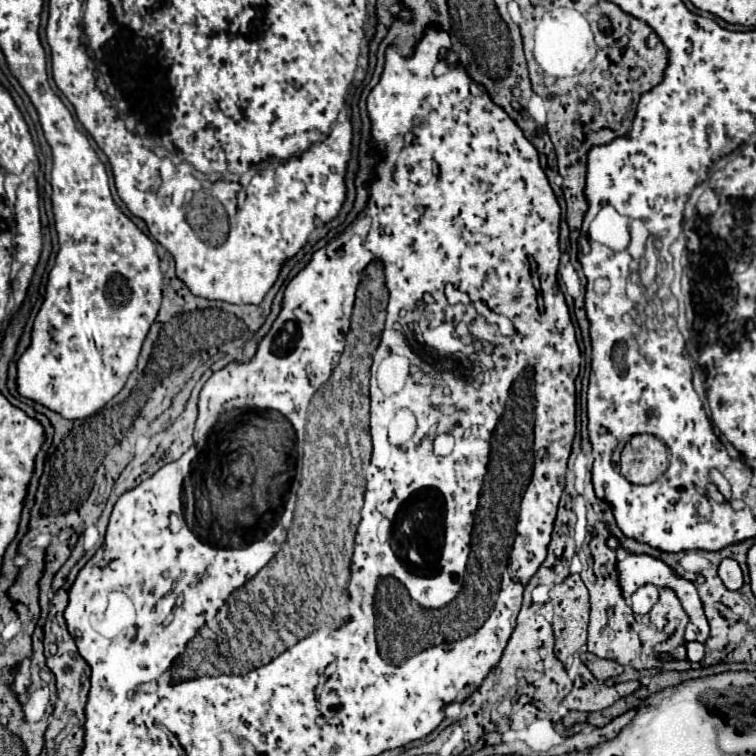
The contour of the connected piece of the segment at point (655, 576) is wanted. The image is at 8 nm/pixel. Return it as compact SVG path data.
M626 554L618 562L618 570L624 598L630 598L642 584L654 584L658 588L670 586L674 590L674 582L670 582L670 578L678 578L670 566L646 554Z

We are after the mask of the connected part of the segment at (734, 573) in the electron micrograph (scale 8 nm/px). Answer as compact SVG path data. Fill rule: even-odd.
M724 558L720 568L718 568L718 576L722 578L724 586L728 590L740 590L742 584L744 584L744 576L742 576L742 568L736 560L732 558Z

